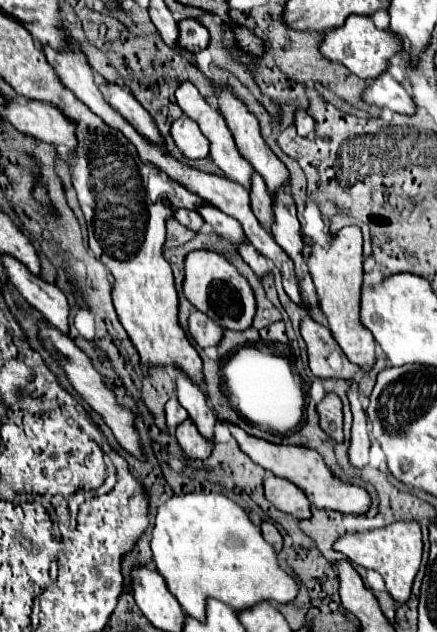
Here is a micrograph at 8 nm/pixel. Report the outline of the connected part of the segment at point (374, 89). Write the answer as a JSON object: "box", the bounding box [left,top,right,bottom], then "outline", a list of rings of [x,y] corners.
{"box":[361,72,415,114],"outline":[[[383,72],[377,78],[373,78],[373,80],[367,82],[361,98],[367,104],[379,106],[379,108],[389,108],[393,112],[401,112],[401,114],[403,112],[415,112],[413,98],[387,72]]]}

